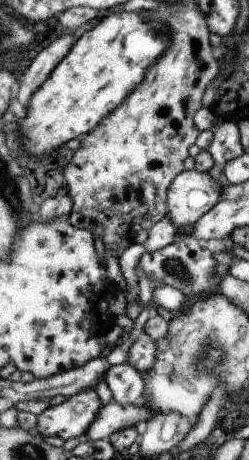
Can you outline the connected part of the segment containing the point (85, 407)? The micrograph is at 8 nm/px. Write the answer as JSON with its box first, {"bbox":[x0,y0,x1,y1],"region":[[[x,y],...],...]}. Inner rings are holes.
{"bbox":[36,389,102,441],"region":[[[86,389],[78,395],[66,398],[61,404],[50,406],[45,413],[41,413],[38,417],[36,431],[44,437],[60,437],[63,441],[76,439],[76,437],[85,439],[86,433],[89,433],[90,425],[98,417],[102,406],[102,399],[98,397],[96,389]]]}

